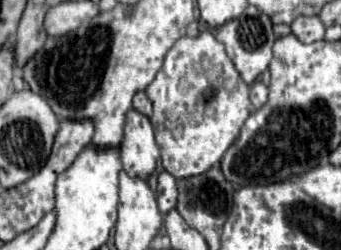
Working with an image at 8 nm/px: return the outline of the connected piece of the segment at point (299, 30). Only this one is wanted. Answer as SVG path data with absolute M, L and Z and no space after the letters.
M299 16L299 18L295 18L293 24L291 24L291 30L301 42L323 40L323 36L325 36L325 26L317 16Z

